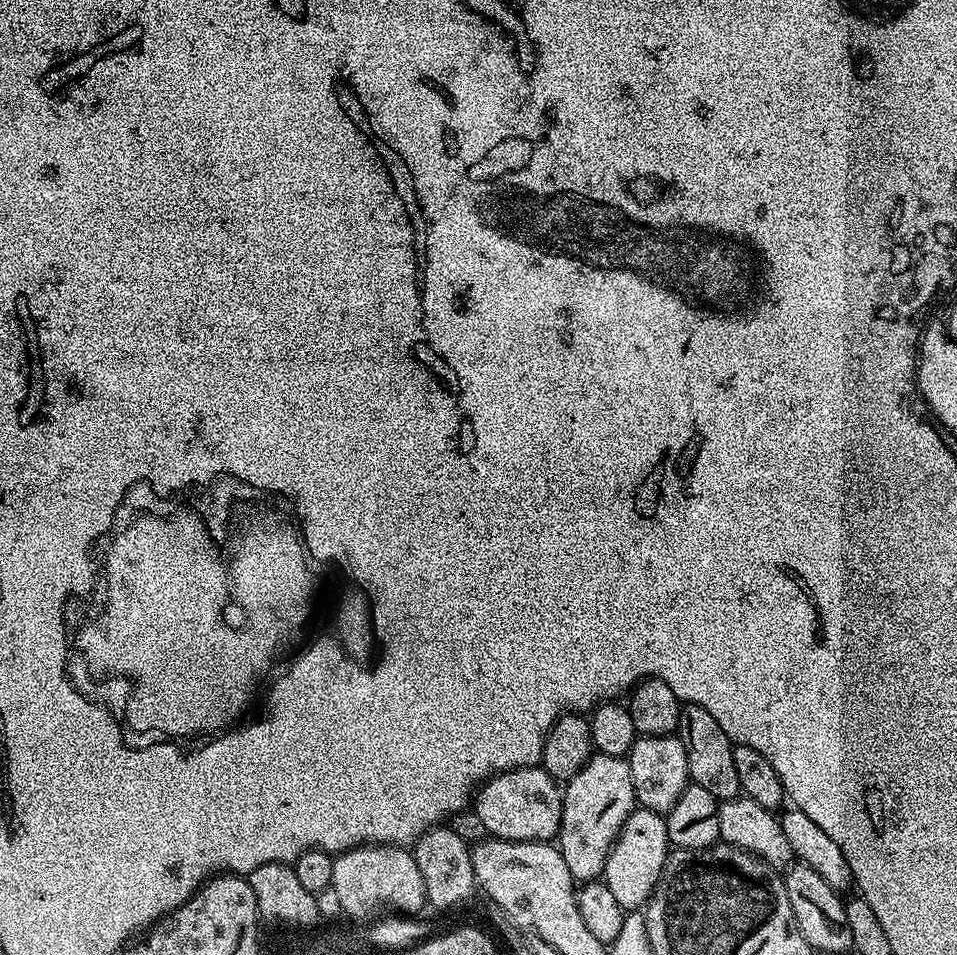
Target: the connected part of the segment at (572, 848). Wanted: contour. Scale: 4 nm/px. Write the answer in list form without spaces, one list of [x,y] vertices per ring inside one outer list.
[[[626,758],[621,764],[589,764],[586,761],[585,765],[563,785],[562,795],[561,822],[558,825],[560,853],[562,858],[566,858],[566,866],[570,866],[573,881],[595,881],[604,871],[607,856],[610,854],[623,824],[638,807],[634,794],[634,781],[630,778],[630,762]]]

